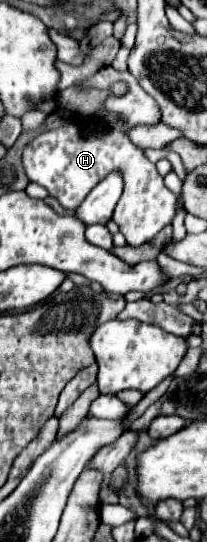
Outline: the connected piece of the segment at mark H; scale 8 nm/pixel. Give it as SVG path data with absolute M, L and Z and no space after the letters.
M66 125L48 133L38 135L22 153L22 163L28 179L48 189L52 197L60 201L66 209L78 209L86 195L96 183L100 183L110 171L120 171L124 175L124 193L114 209L114 221L120 225L128 245L140 247L172 223L176 215L178 199L164 185L154 163L150 163L142 149L136 147L124 133L116 129L96 131L94 135L80 135L80 125Z

